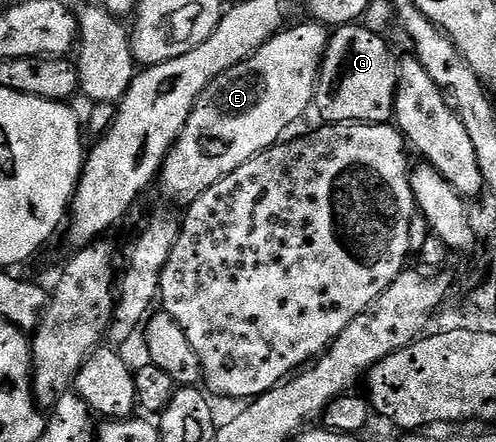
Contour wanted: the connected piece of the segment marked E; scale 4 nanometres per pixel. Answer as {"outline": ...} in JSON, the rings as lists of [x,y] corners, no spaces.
{"outline":[[[306,21],[300,27],[288,26],[286,29],[274,35],[268,43],[261,45],[261,49],[257,49],[245,61],[241,61],[237,65],[233,65],[233,69],[225,69],[225,73],[217,76],[208,87],[205,88],[197,97],[197,101],[193,105],[193,109],[189,113],[189,117],[185,121],[183,131],[175,138],[175,143],[171,146],[171,151],[167,155],[167,160],[163,162],[163,167],[157,176],[157,188],[167,199],[172,199],[175,203],[183,203],[182,205],[190,205],[197,197],[201,197],[201,193],[205,193],[205,189],[209,189],[213,185],[217,185],[217,181],[221,181],[229,173],[233,173],[233,169],[241,169],[241,165],[245,165],[245,161],[249,161],[253,156],[259,155],[262,151],[266,151],[268,147],[275,146],[284,138],[283,131],[287,131],[303,114],[308,110],[312,110],[315,102],[315,83],[319,79],[319,65],[323,61],[323,54],[327,48],[329,38],[328,28],[324,27],[318,21]]]}

